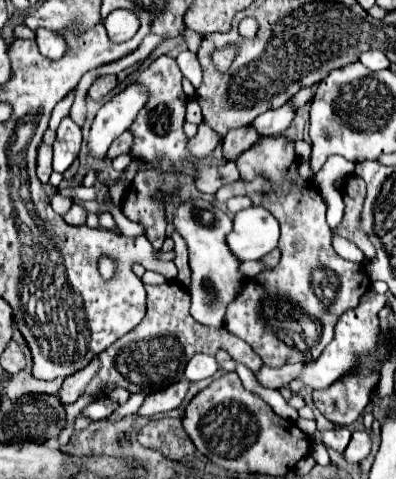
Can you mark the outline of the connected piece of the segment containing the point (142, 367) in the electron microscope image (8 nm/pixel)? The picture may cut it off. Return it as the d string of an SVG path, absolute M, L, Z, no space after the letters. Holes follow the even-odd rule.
M164 282L160 286L148 286L146 292L148 292L146 296L148 312L144 320L132 332L122 336L118 342L114 342L110 350L98 354L98 358L94 358L90 366L64 380L58 392L58 398L64 406L74 404L82 394L90 394L94 400L98 400L100 394L106 396L106 388L116 388L116 386L126 388L132 394L134 392L152 394L154 390L162 390L184 378L186 362L198 352L214 356L218 350L224 348L234 360L244 364L252 372L258 372L262 368L262 360L254 354L254 350L250 350L246 342L234 338L230 332L220 328L208 328L208 336L206 336L206 326L196 322L188 312L190 294L184 290L182 284ZM164 336L170 336L170 342L146 342Z

